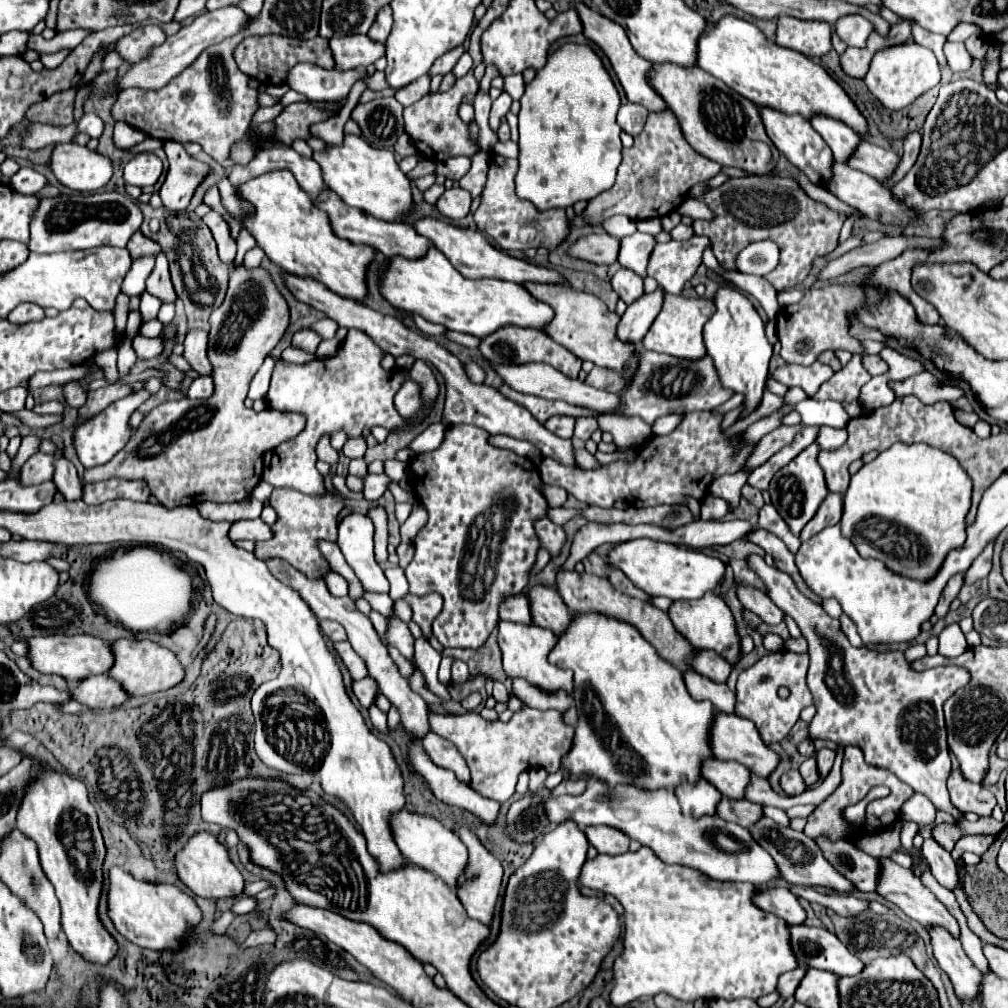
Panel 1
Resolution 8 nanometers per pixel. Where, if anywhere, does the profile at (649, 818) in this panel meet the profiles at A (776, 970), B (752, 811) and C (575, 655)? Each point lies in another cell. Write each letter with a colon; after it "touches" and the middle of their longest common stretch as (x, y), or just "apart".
A: touches (697, 869)
B: touches (732, 821)
C: touches (628, 785)

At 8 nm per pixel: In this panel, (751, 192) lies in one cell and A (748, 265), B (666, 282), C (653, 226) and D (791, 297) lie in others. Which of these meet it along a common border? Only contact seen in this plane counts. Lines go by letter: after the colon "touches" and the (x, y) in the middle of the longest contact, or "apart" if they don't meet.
A: touches (757, 241)
B: touches (706, 237)
C: apart
D: touches (787, 289)

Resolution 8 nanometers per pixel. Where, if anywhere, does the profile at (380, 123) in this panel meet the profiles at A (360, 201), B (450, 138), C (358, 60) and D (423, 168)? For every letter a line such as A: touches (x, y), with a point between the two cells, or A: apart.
A: touches (372, 146)
B: touches (403, 119)
C: apart
D: apart

